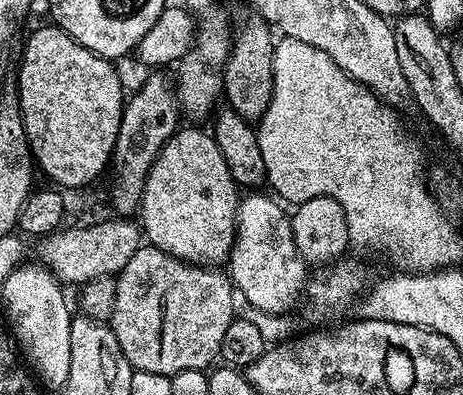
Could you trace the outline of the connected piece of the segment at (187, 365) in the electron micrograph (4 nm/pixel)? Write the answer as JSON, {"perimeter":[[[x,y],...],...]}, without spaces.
{"perimeter":[[[150,245],[139,246],[128,264],[117,274],[117,301],[113,304],[109,320],[110,329],[117,337],[117,345],[121,345],[121,353],[125,353],[134,370],[172,376],[185,369],[201,371],[210,368],[220,358],[225,329],[229,329],[237,315],[237,295],[230,278],[219,271],[222,270],[211,265],[187,263]]]}

